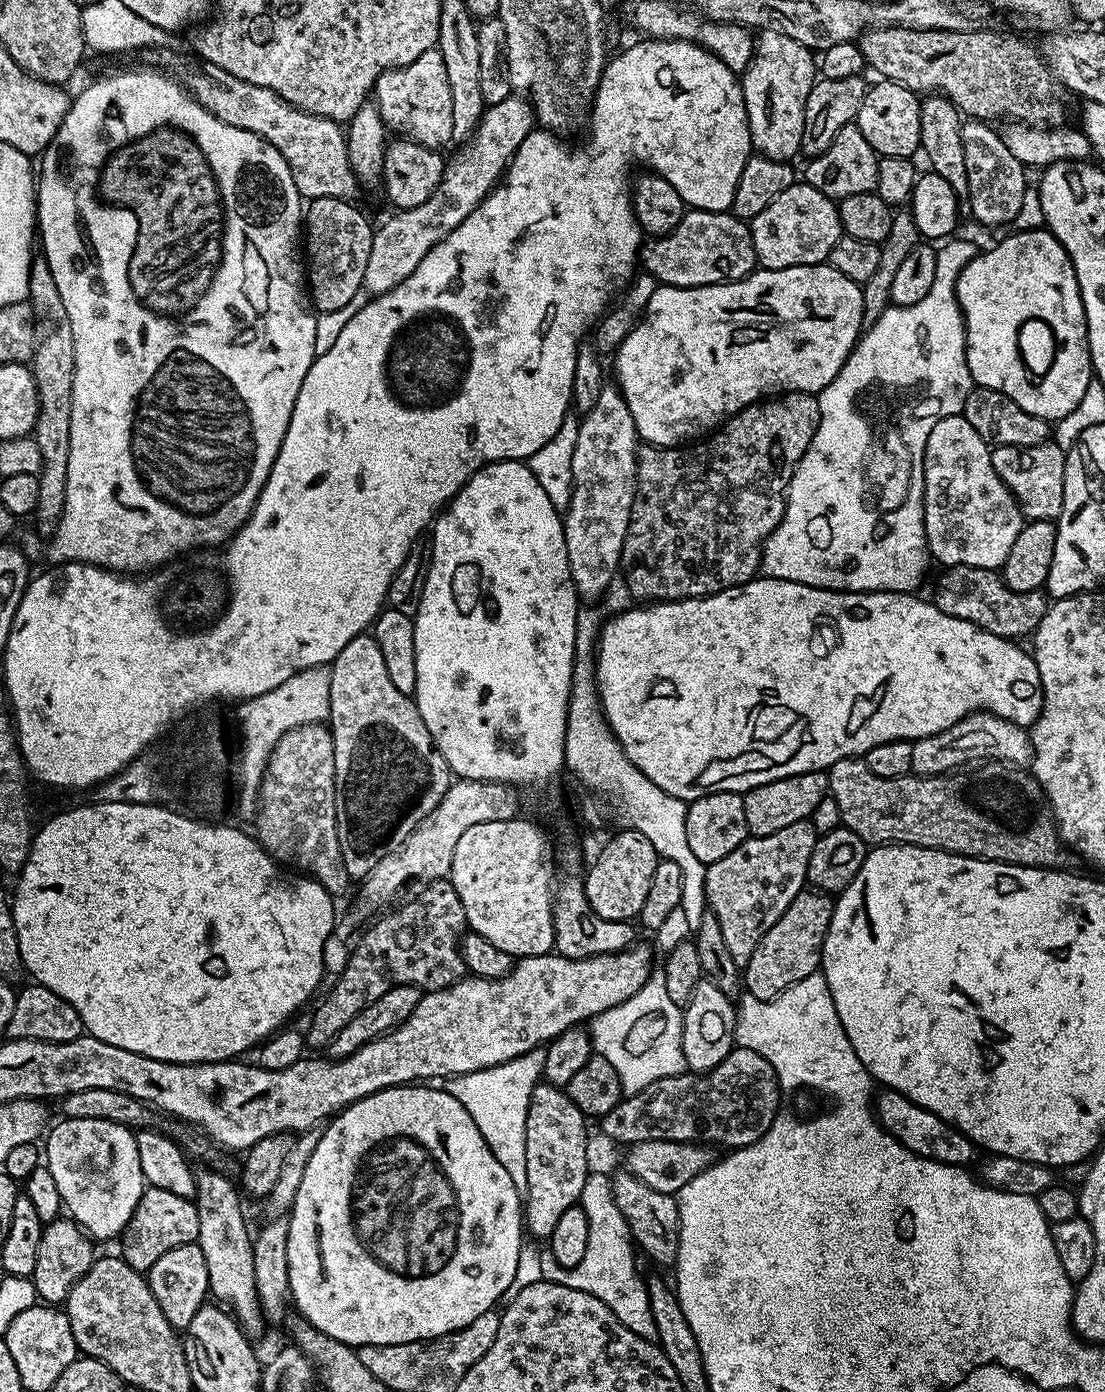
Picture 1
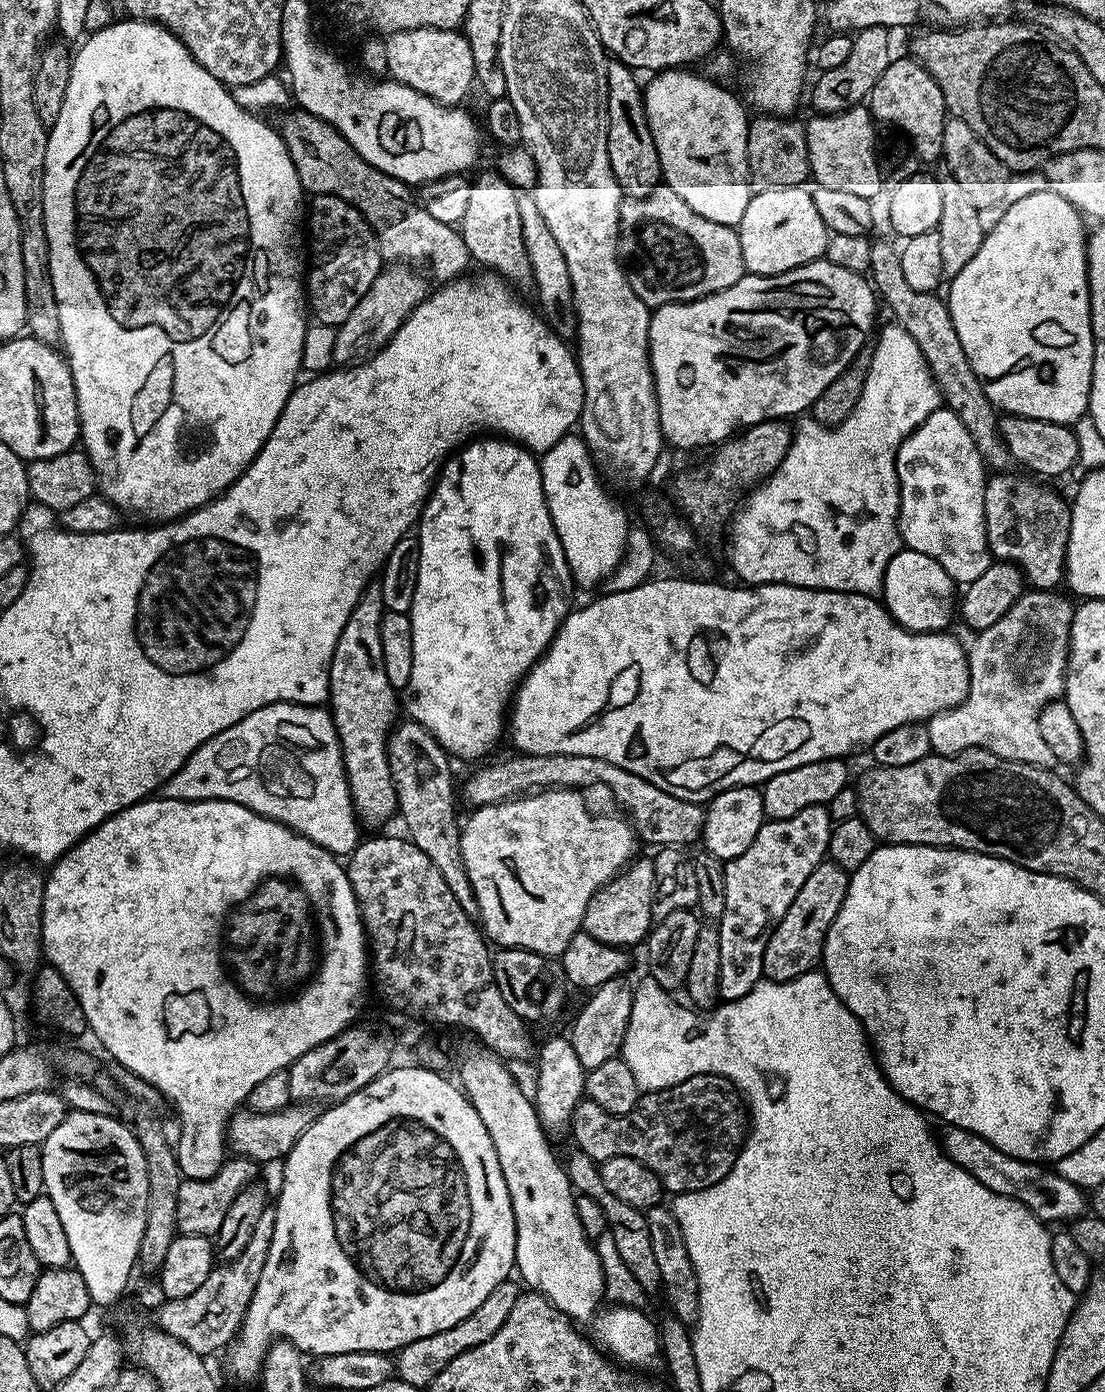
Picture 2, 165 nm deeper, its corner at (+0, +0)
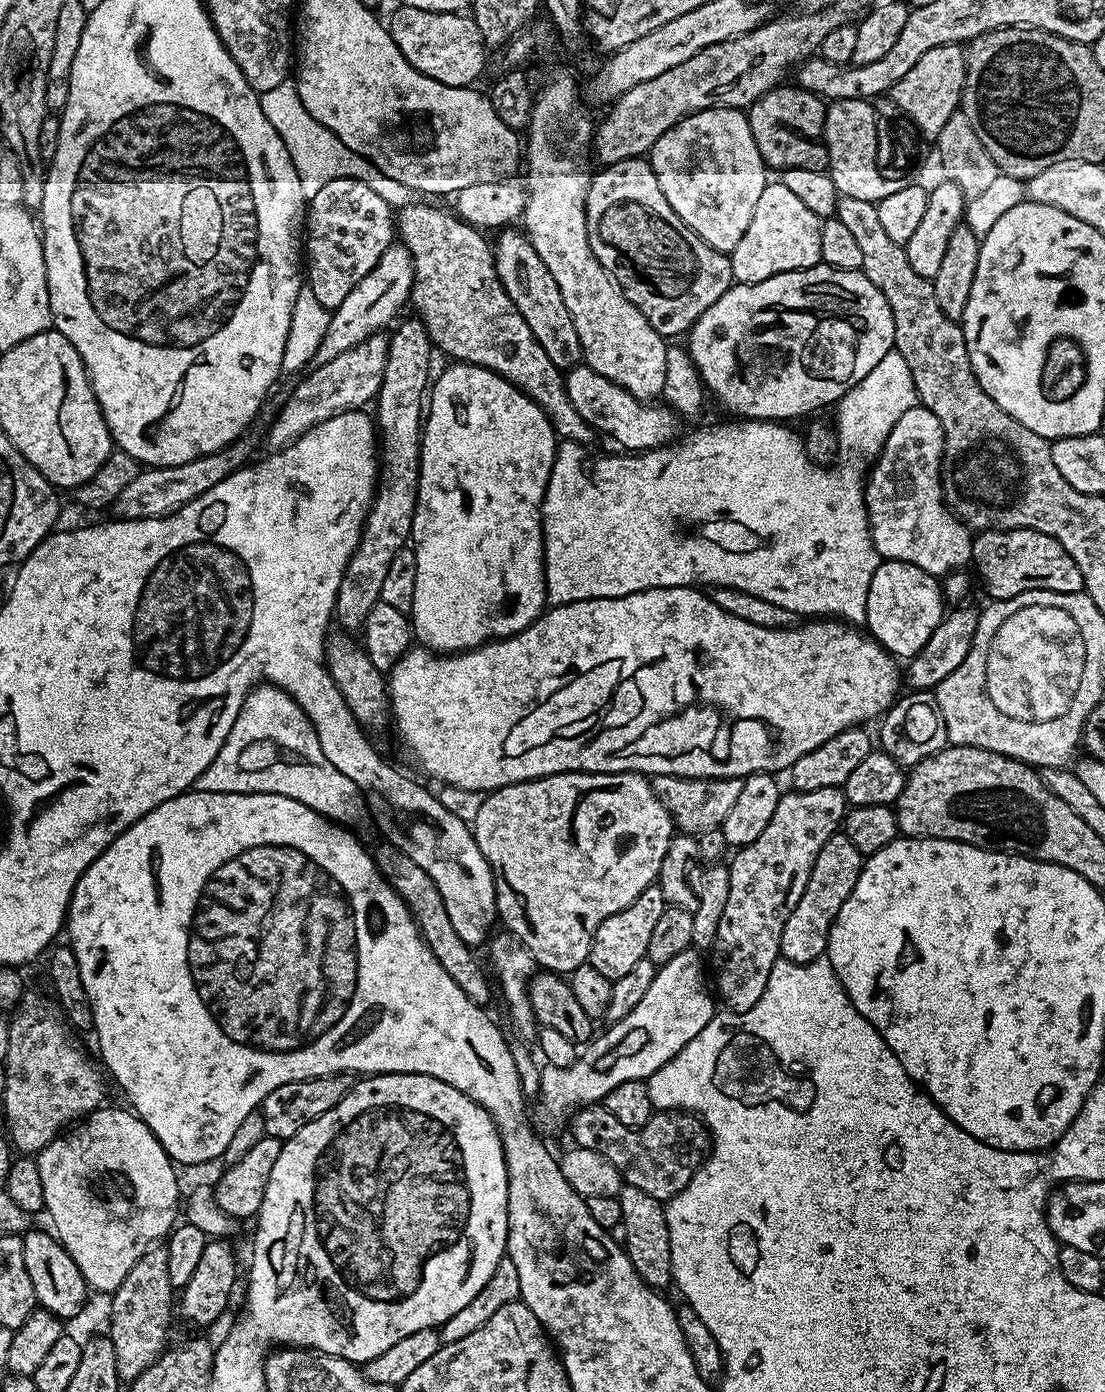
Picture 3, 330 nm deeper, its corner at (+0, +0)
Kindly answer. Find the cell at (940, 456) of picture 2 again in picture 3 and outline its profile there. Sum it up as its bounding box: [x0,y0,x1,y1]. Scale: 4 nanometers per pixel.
[864,406,974,578]

